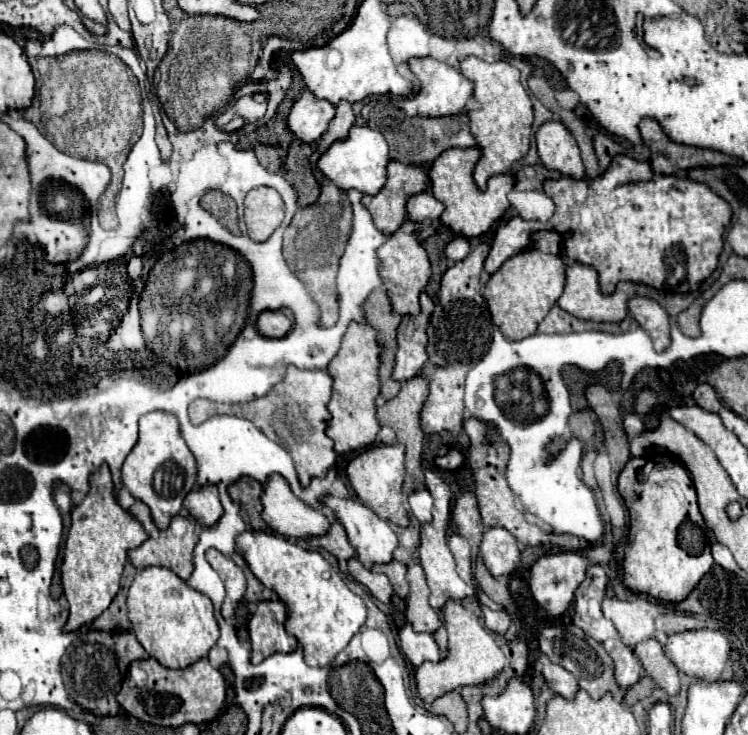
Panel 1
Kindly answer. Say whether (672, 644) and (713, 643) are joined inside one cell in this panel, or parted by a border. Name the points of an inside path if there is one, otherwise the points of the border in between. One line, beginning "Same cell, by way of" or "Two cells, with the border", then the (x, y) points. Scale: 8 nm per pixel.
Same cell, by way of (693, 644)

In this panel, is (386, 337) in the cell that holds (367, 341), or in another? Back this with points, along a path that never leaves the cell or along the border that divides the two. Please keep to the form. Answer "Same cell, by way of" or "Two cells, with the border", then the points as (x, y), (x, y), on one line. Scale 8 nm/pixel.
Two cells, with the border (365, 322), (370, 323), (374, 329), (378, 330), (378, 341), (384, 346), (379, 370), (381, 383), (379, 399)

